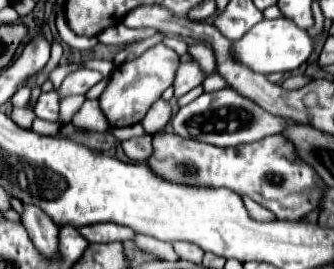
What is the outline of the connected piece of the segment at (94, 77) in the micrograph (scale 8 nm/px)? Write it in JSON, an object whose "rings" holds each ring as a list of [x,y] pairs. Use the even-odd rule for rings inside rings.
{"rings":[[[81,69],[81,71],[75,71],[75,73],[69,73],[59,89],[59,95],[61,97],[67,97],[67,95],[85,95],[95,83],[99,83],[103,79],[101,73],[97,71],[89,71],[89,69]]]}

